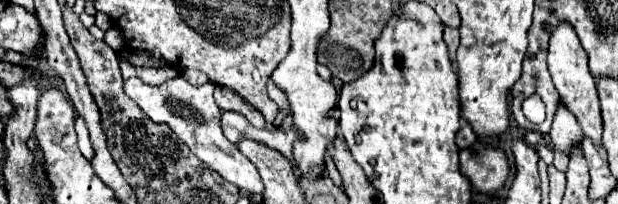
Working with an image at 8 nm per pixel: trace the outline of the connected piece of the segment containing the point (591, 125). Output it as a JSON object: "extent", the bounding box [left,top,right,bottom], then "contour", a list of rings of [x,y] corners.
{"extent":[548,23,602,145],"contour":[[[562,23],[552,33],[550,51],[548,51],[548,69],[550,69],[550,75],[552,75],[556,89],[560,93],[562,105],[574,113],[584,135],[590,137],[594,141],[594,145],[600,145],[602,143],[602,111],[600,111],[600,99],[598,99],[596,83],[594,83],[590,69],[588,69],[588,55],[580,45],[578,35],[574,33],[574,29],[568,23]]]}

